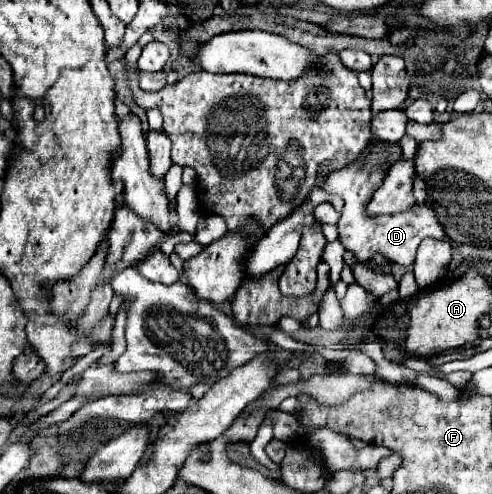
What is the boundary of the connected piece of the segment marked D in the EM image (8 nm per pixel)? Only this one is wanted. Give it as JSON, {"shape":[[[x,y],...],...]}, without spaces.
{"shape":[[[371,150],[371,154],[351,166],[351,168],[343,168],[333,172],[327,178],[325,190],[331,194],[339,194],[345,200],[345,208],[339,220],[339,234],[341,234],[341,244],[351,250],[355,254],[355,258],[359,262],[369,262],[375,254],[385,256],[391,264],[401,264],[401,266],[409,266],[415,260],[415,252],[417,246],[425,240],[425,238],[435,238],[435,240],[445,240],[445,230],[435,214],[435,210],[427,204],[419,204],[415,208],[411,208],[409,212],[401,212],[401,214],[377,214],[377,216],[369,216],[367,214],[367,204],[371,202],[375,190],[383,184],[383,178],[387,176],[389,164],[387,164],[387,154],[385,150]]]}

